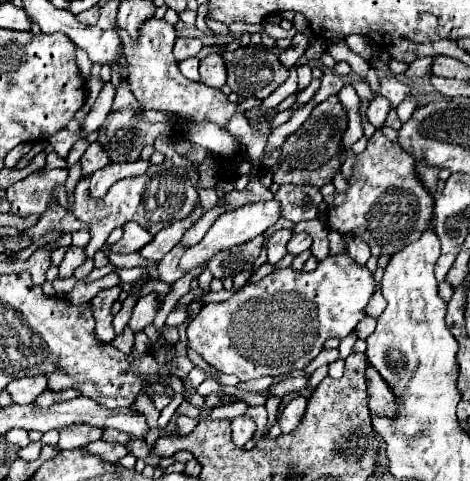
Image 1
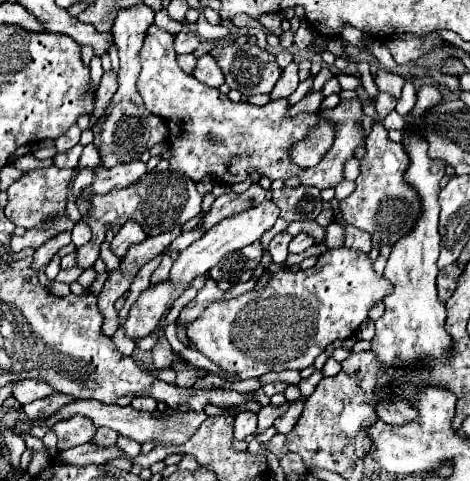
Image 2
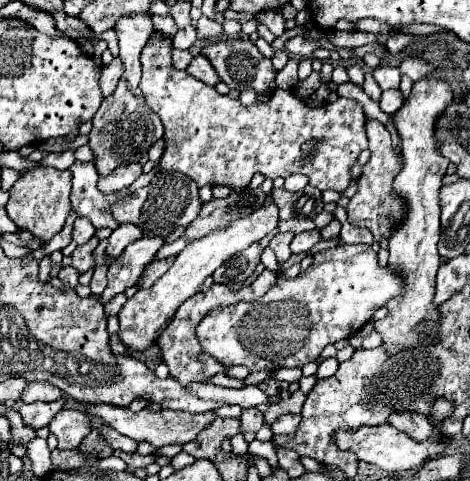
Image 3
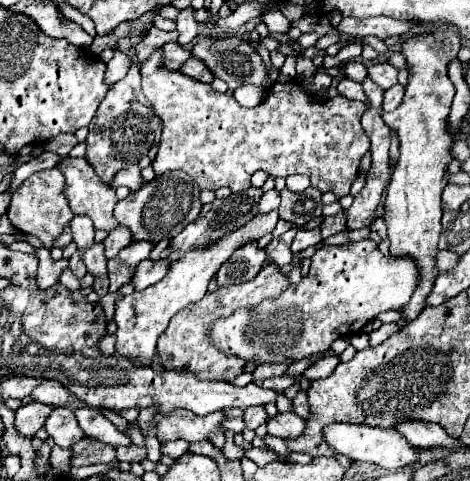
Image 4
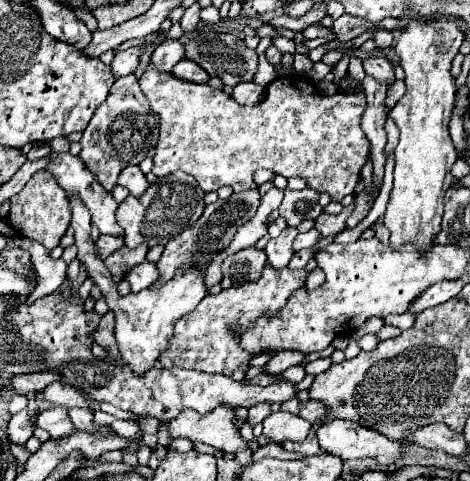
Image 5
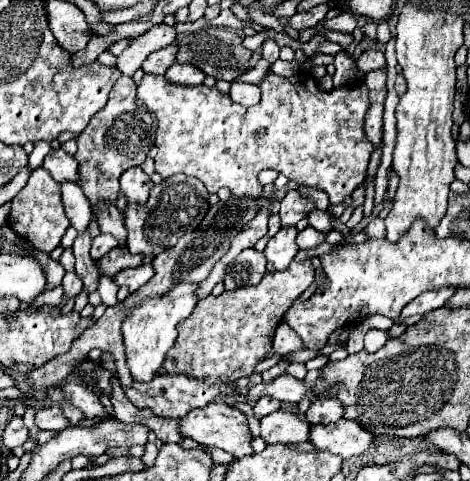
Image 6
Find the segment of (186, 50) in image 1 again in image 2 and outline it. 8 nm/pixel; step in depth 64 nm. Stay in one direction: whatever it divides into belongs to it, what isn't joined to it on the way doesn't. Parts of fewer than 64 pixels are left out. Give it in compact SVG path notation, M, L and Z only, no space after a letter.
M176 34L174 36L174 50L178 54L188 54L188 52L194 52L198 48L200 40L198 40L198 34Z

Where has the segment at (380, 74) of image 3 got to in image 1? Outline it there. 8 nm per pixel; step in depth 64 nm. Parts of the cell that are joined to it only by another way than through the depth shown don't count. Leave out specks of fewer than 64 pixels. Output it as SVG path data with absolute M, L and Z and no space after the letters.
M382 76L380 78L380 94L390 100L392 108L396 108L408 92L410 92L408 86L404 86L396 76Z

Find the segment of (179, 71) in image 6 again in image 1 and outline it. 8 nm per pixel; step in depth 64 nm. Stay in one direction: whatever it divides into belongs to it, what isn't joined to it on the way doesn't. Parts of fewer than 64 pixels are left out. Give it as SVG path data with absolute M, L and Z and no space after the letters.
M208 54L200 60L200 82L212 88L222 88L226 84L226 68L218 54Z

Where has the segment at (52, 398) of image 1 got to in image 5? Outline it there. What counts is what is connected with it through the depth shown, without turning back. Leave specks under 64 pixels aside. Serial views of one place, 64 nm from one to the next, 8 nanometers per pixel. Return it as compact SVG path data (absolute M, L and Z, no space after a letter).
M28 408L10 418L6 432L12 444L26 444L26 440L34 434L34 424L28 418Z

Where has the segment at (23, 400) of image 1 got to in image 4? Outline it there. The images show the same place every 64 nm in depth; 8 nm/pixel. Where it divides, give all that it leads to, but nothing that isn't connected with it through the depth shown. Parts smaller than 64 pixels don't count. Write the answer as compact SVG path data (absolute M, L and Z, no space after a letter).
M44 380L32 394L34 400L42 402L42 404L50 404L50 406L66 406L68 402L76 400L68 388L64 388L58 380Z

